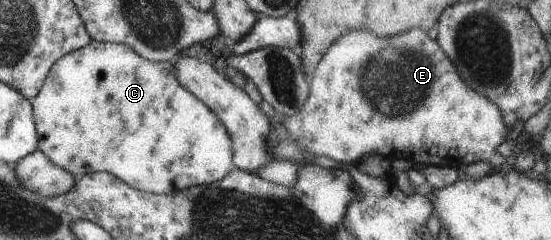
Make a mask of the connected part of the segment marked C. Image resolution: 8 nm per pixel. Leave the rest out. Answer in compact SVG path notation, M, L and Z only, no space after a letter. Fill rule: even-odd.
M89 41L84 47L68 52L58 58L48 70L41 88L31 98L34 127L37 133L37 146L54 165L70 172L75 179L81 175L105 171L112 174L131 188L155 194L167 194L169 190L181 190L195 185L217 184L232 168L232 144L221 121L190 92L187 92L174 77L172 62L155 62L141 58L133 49L121 43Z

